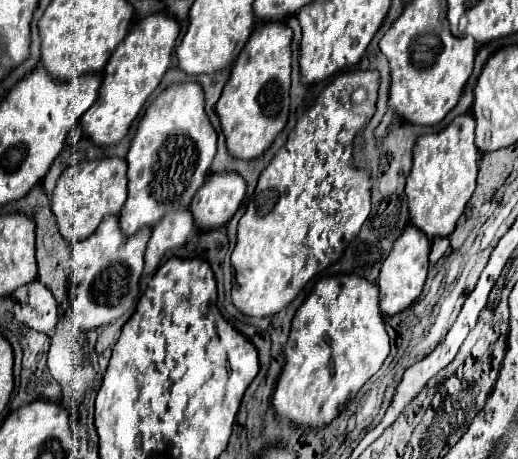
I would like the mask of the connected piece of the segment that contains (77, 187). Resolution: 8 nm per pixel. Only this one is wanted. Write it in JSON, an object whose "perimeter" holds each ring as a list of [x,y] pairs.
{"perimeter":[[[101,158],[67,168],[51,194],[59,234],[67,242],[81,242],[101,224],[107,214],[119,214],[127,198],[127,162],[123,158]]]}

